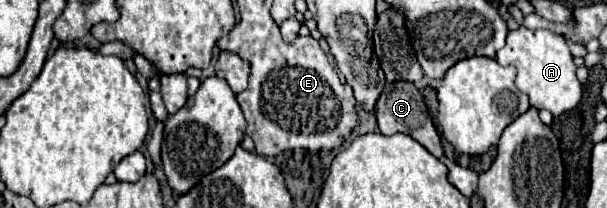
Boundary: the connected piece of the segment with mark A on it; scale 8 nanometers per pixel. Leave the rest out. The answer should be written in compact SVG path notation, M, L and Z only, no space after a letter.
M519 27L517 31L509 31L505 47L497 53L499 65L513 65L517 69L515 85L521 93L529 97L531 107L535 109L547 109L555 117L571 111L577 107L583 95L583 85L577 79L575 63L571 49L565 41L565 37L555 35L547 29L525 29Z

